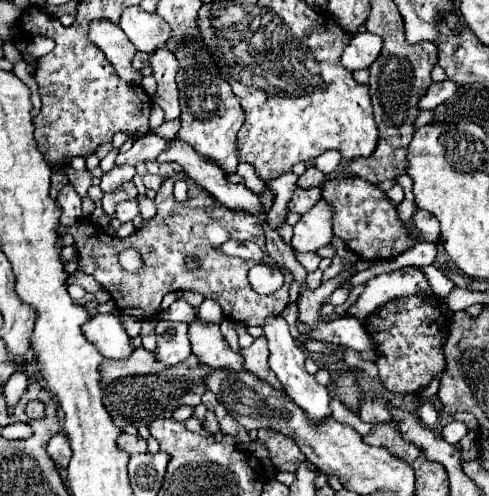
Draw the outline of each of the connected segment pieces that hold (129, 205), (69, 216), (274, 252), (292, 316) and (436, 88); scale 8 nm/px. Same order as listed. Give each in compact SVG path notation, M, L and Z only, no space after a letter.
M129 199L129 201L121 201L121 205L117 207L117 219L121 223L127 223L131 221L135 215L139 213L139 205L137 205L137 199Z
M69 183L67 187L61 189L59 197L57 197L57 205L61 207L61 225L73 225L81 219L81 197L77 195L75 187Z
M267 221L263 223L263 229L265 229L265 237L267 237L267 251L269 251L269 255L271 255L279 265L283 265L283 267L293 275L293 279L305 279L305 277L307 277L307 271L305 271L305 267L295 259L293 249L291 249L287 243L283 243L283 239L279 237L279 233L273 231L273 229L267 225Z
M296 303L289 304L285 311L281 314L282 317L286 320L291 336L294 339L298 339L300 333L297 329L298 321L298 307Z
M441 81L441 83L431 83L427 93L419 99L419 109L435 109L437 105L441 105L443 101L451 99L457 91L457 83L453 81Z

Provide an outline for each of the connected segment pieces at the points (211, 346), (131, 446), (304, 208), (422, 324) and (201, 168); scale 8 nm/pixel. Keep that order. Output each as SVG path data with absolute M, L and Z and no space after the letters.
M195 317L189 323L189 341L191 341L193 355L199 357L201 363L213 369L245 371L243 357L239 357L239 353L235 353L229 347L217 323L203 323L199 317Z
M121 433L117 437L117 447L125 453L145 453L147 451L147 441L141 439L139 435L127 435L127 433Z
M313 187L313 189L295 189L293 193L293 199L289 203L289 211L295 211L295 213L307 213L317 201L321 199L321 189L319 187Z
M421 297L395 299L367 317L365 329L371 337L375 337L375 345L379 345L377 367L381 381L389 391L417 393L443 373L443 335L447 325L447 313L439 313L435 305L427 305Z
M173 139L171 149L159 153L159 163L175 161L183 167L183 171L203 189L207 189L219 203L223 203L229 209L235 211L249 211L259 215L263 211L259 197L249 191L245 185L233 185L225 179L223 169L219 169L215 163L207 161L207 157L199 155L191 145L185 141Z

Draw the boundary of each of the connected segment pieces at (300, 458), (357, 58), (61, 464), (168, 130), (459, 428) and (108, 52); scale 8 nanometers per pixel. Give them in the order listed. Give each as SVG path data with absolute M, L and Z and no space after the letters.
M271 429L257 431L257 437L269 447L271 463L275 465L277 471L295 473L299 463L305 461L305 455L299 451L299 447L295 445L295 441L291 437L283 437L281 433L275 433Z
M369 31L357 33L349 41L349 45L345 47L343 57L341 57L341 65L349 71L367 69L381 53L381 47L383 47L383 41L379 35L373 35Z
M57 433L51 437L51 441L47 443L47 453L53 457L53 461L57 463L61 475L65 477L69 459L71 459L71 447L67 445L67 437L63 433Z
M175 119L175 121L163 121L163 123L155 129L155 135L161 135L161 137L171 139L171 137L177 135L179 127L181 127L181 121L179 121L179 119Z
M451 421L451 423L447 423L445 427L443 427L443 439L447 441L447 443L453 443L453 445L457 445L461 439L463 439L463 435L467 433L467 427L465 427L465 423L459 423L459 421Z
M107 19L93 21L89 25L89 41L105 53L105 57L109 59L109 63L115 67L117 75L123 81L135 85L141 83L141 73L131 67L131 57L135 55L135 47L131 45L123 29L119 29L119 25Z

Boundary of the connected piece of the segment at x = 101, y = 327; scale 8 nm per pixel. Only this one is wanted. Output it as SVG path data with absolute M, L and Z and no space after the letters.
M93 315L83 325L83 335L109 359L125 359L133 353L131 337L125 333L119 317L115 315Z

